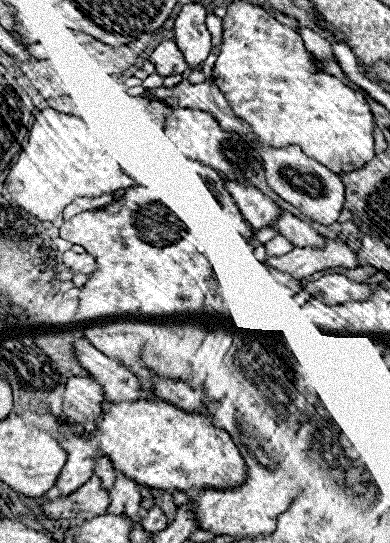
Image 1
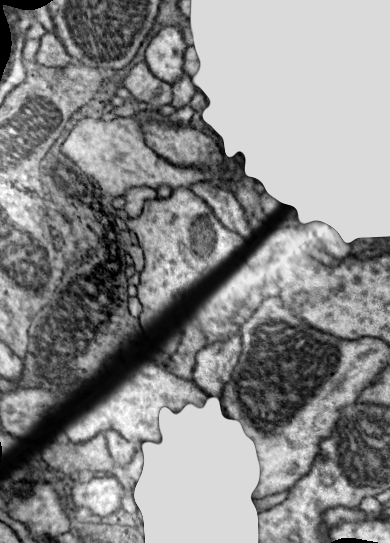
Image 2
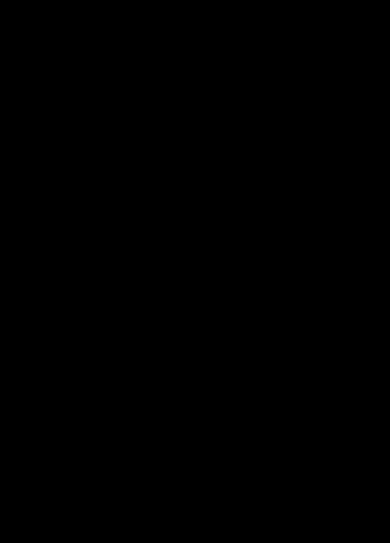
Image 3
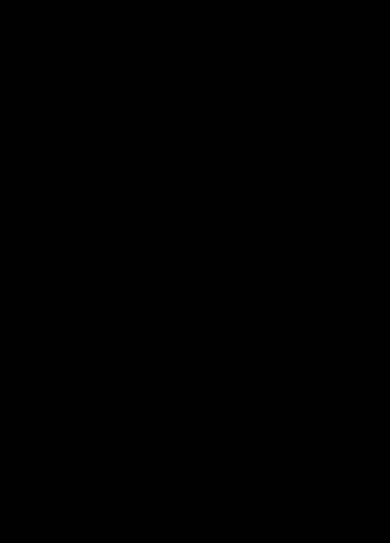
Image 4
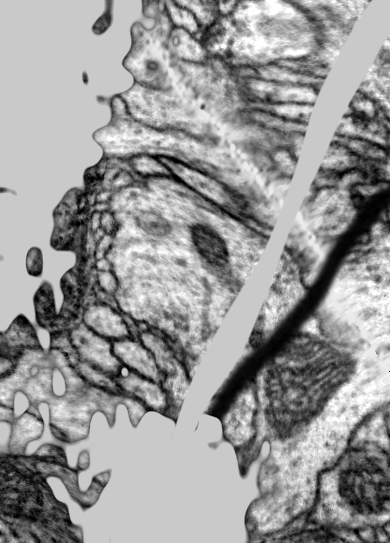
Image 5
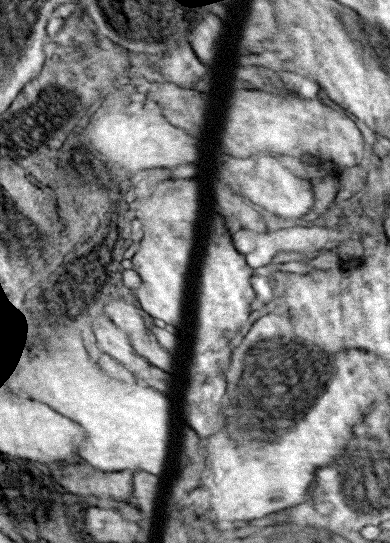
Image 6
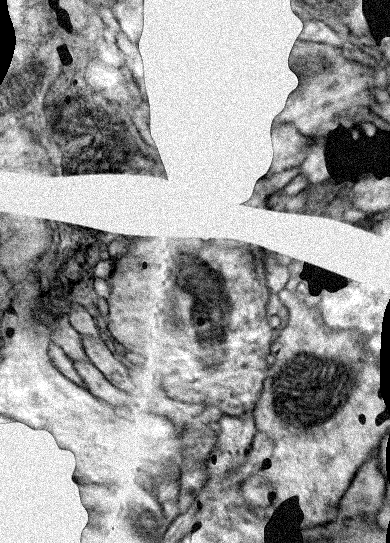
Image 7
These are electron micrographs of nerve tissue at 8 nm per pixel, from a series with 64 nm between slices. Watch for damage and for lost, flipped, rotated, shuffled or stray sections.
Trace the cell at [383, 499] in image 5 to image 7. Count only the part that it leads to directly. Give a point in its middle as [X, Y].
[364, 540]

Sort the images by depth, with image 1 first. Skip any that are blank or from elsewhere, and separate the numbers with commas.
1, 2, 6, 5, 7

